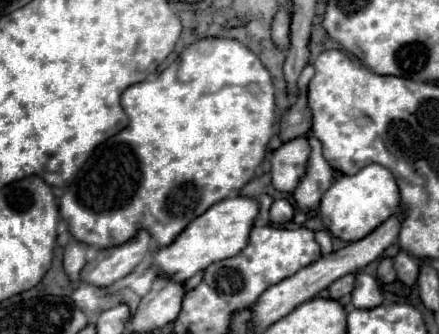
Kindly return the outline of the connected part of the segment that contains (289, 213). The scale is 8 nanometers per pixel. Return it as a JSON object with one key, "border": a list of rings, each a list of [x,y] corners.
{"border":[[[276,199],[270,207],[270,221],[274,225],[284,225],[288,221],[292,221],[294,217],[294,207],[290,205],[290,201],[286,199]]]}

